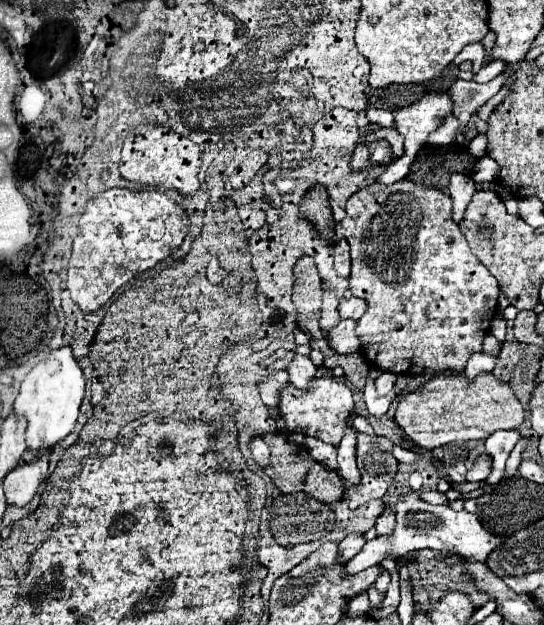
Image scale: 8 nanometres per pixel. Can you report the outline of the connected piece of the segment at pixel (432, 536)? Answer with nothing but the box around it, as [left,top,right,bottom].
[344,496,504,574]

